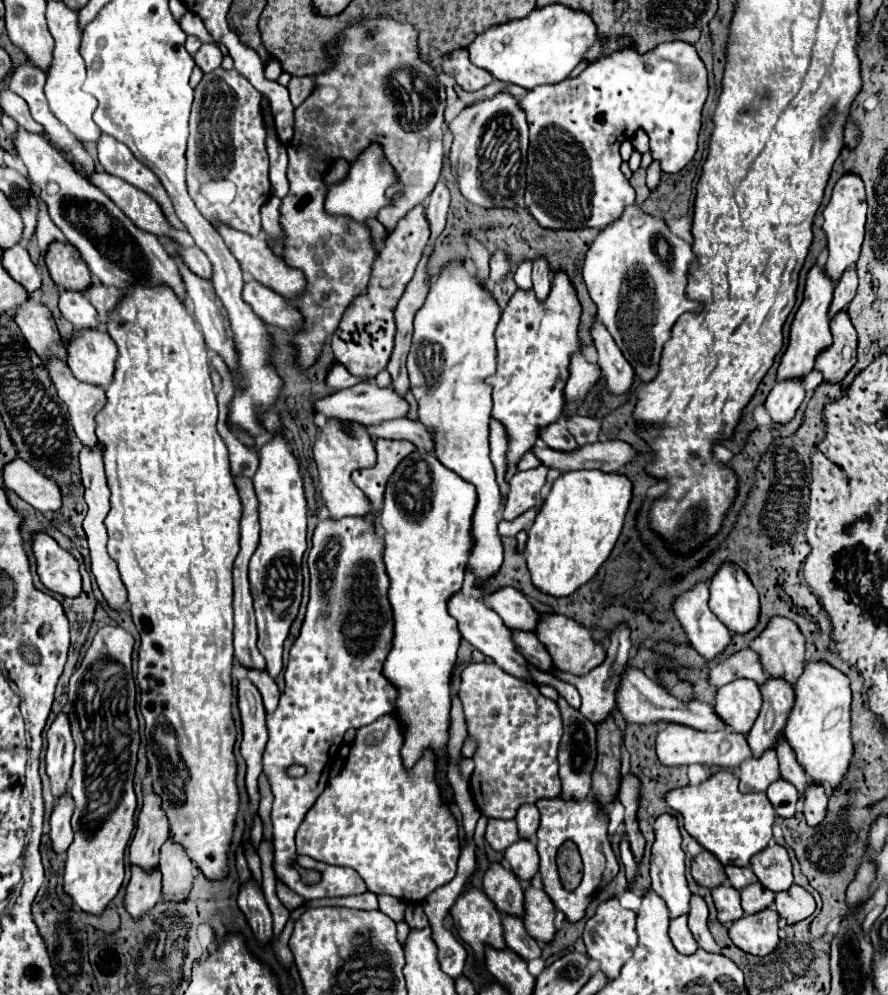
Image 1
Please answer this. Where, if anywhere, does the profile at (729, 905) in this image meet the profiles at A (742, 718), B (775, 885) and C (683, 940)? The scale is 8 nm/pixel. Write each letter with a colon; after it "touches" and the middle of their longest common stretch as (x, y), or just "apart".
A: apart
B: apart
C: apart

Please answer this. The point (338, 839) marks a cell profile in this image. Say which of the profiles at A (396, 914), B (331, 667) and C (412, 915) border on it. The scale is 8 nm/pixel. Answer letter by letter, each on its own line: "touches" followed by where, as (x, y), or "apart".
A: touches (393, 896)
B: touches (319, 860)
C: touches (414, 901)

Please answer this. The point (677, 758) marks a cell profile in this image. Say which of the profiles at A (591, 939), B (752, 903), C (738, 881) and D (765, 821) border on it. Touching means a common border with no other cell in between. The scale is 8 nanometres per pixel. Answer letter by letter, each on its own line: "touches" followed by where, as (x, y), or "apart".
A: apart
B: apart
C: apart
D: touches (725, 768)

